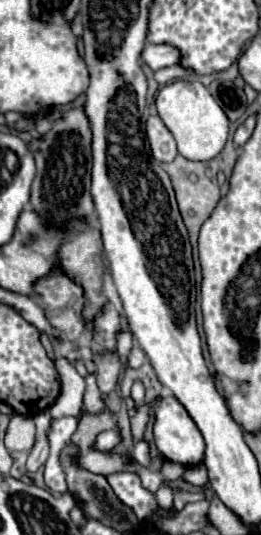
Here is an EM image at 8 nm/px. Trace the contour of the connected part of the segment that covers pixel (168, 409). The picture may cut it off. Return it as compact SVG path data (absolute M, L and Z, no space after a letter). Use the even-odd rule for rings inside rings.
M160 398L152 430L156 448L166 460L182 466L196 466L204 460L202 434L178 398Z

